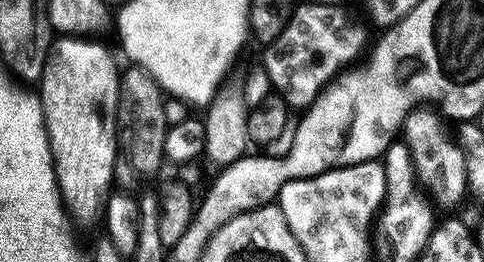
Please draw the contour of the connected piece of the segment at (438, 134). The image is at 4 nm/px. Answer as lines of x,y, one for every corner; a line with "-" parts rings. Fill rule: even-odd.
417,109
406,117
402,128
402,142
409,149
419,186
433,199
435,206
456,207
468,195
468,170
459,142
448,137
444,129
445,120
435,110

